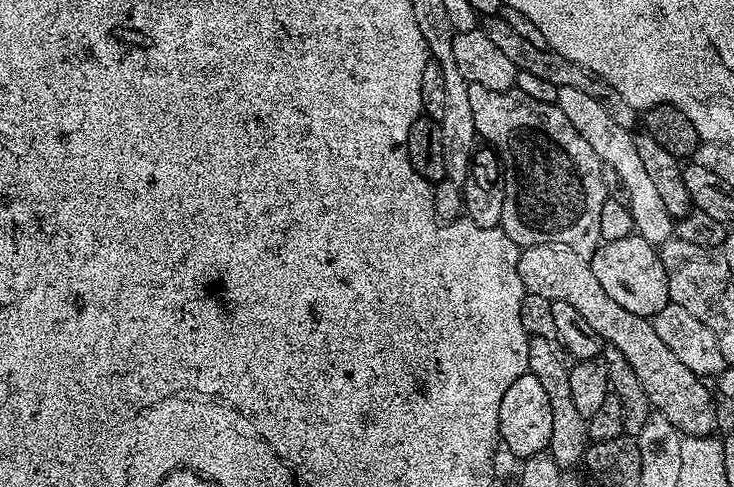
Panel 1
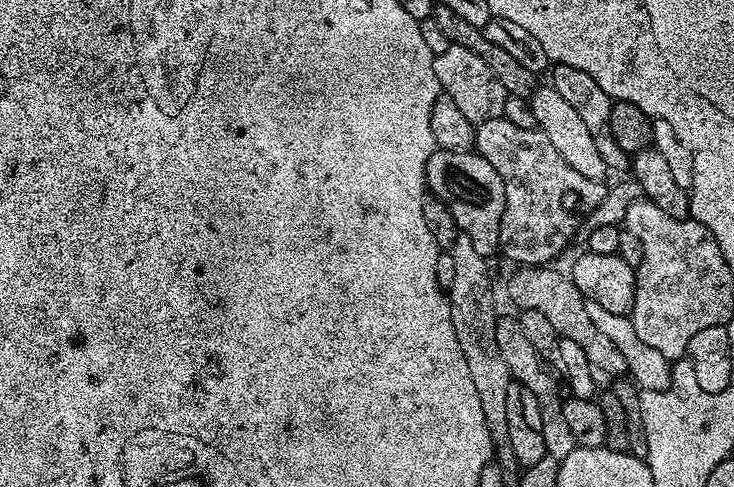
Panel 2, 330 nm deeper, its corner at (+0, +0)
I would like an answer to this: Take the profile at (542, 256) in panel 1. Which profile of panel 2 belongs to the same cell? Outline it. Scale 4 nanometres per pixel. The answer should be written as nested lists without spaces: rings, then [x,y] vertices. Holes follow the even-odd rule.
[[[520,266],[508,280],[508,296],[520,310],[538,310],[554,326],[557,337],[561,340],[578,342],[582,346],[582,354],[586,354],[589,364],[597,373],[605,372],[608,378],[620,378],[628,371],[626,358],[610,338],[606,338],[594,326],[590,314],[586,314],[585,298],[574,286],[571,275],[555,272],[552,266]]]

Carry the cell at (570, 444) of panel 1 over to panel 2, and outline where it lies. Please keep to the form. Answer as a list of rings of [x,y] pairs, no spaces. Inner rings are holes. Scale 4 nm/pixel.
[[[501,315],[497,319],[494,334],[498,337],[498,351],[502,354],[502,359],[506,361],[513,381],[519,384],[531,399],[532,396],[536,399],[536,412],[540,415],[538,427],[542,434],[542,442],[546,442],[548,455],[559,461],[564,460],[566,454],[570,454],[570,450],[574,450],[578,445],[574,442],[574,433],[570,431],[570,426],[562,415],[565,397],[560,396],[560,388],[556,385],[555,378],[548,373],[547,366],[540,361],[543,360],[542,353],[534,350],[534,345],[527,340],[526,333],[522,330],[520,321],[515,315]]]

